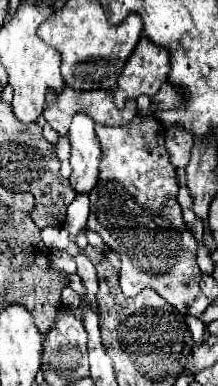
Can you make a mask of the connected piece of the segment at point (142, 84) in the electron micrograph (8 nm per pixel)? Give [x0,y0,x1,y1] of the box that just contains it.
[112,38,170,110]

